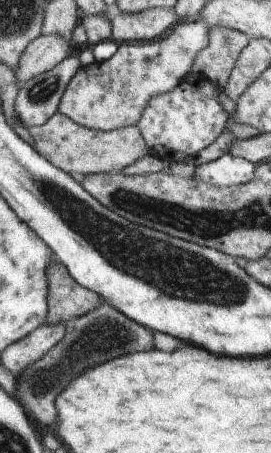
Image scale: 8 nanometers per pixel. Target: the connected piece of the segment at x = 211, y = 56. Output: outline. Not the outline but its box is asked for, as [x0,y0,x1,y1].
[193,26,248,91]

